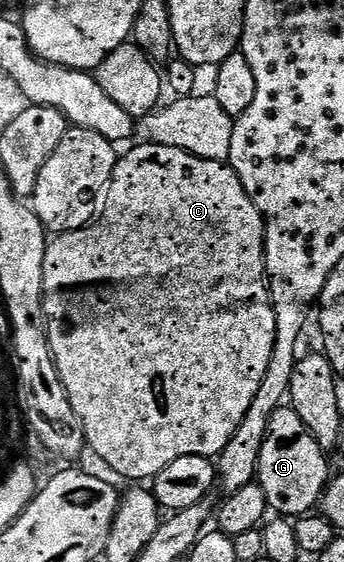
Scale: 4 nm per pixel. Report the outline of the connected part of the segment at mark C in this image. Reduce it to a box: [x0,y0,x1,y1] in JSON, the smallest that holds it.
[46,147,276,479]

